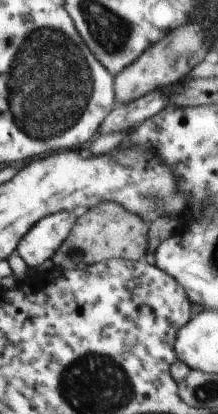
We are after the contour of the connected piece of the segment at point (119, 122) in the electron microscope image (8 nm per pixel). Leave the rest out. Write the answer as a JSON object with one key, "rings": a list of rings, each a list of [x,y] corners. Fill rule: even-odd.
{"rings":[[[155,90],[131,102],[119,103],[101,123],[98,135],[135,127],[161,112],[168,104],[168,97],[162,90]]]}

